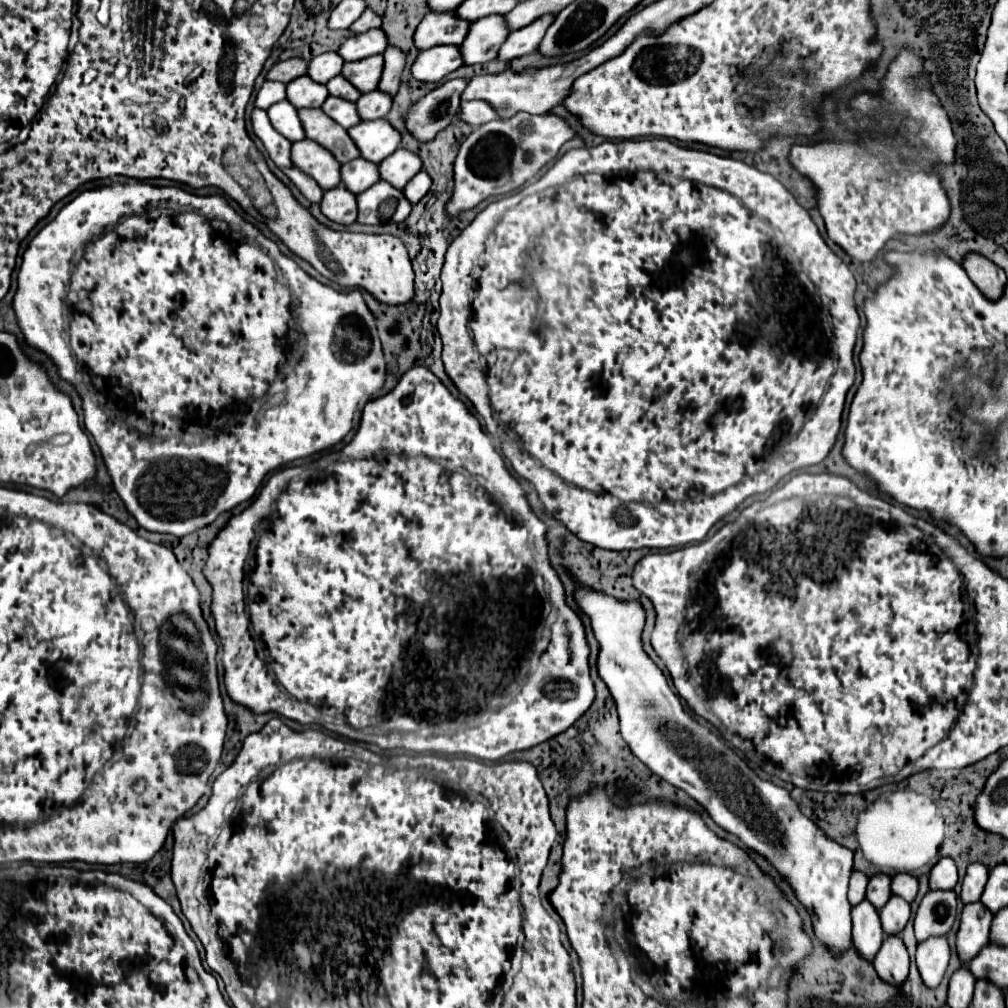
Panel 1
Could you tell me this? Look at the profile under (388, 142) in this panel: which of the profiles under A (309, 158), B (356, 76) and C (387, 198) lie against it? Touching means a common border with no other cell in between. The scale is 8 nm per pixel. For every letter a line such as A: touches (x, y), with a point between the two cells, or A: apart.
A: apart
B: apart
C: apart

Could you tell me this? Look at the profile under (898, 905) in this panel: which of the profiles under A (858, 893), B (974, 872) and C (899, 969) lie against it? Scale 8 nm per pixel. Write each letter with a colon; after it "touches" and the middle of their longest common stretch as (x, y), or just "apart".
A: apart
B: apart
C: touches (893, 933)

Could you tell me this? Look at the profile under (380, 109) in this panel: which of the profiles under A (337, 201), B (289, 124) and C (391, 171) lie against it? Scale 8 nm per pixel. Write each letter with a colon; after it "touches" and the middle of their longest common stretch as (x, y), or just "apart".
A: apart
B: apart
C: apart

